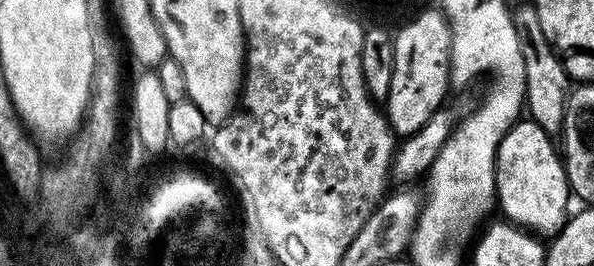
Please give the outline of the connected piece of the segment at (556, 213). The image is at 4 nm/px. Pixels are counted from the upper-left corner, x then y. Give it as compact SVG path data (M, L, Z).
M532 120L518 121L501 139L497 149L497 197L499 210L510 223L538 235L549 234L561 229L567 221L565 205L571 199L569 182L565 178L565 163L562 155L553 147L554 139L539 124Z

